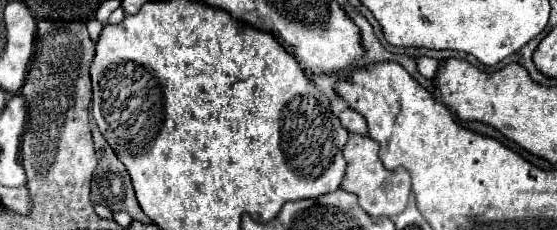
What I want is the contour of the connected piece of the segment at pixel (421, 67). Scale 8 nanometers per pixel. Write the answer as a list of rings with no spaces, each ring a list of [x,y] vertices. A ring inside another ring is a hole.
[[[415,57],[415,65],[417,65],[417,71],[419,71],[423,77],[433,79],[435,73],[437,73],[439,61],[437,61],[437,59],[431,59],[431,57]]]

